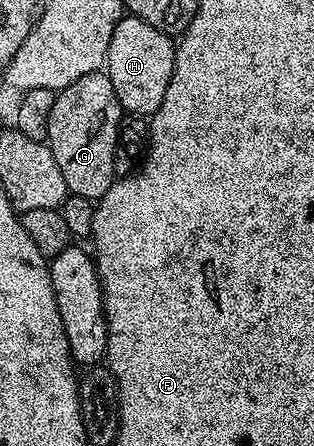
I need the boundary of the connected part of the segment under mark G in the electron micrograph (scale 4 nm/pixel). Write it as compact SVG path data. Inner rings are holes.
M104 71L87 74L57 93L55 106L51 106L47 143L72 195L96 202L107 194L115 179L115 146L122 123L121 103Z

